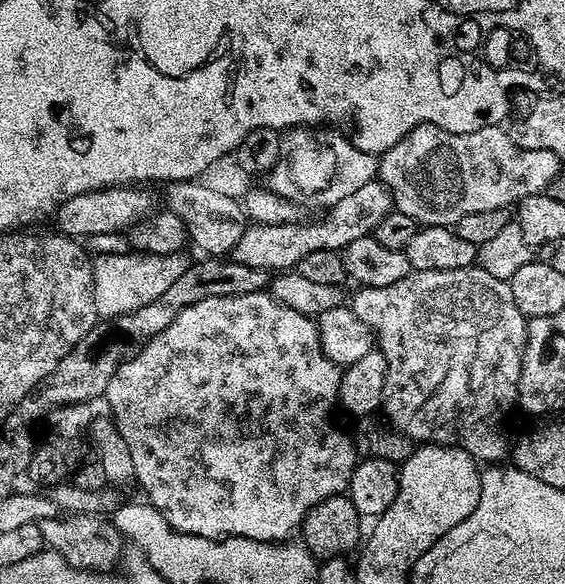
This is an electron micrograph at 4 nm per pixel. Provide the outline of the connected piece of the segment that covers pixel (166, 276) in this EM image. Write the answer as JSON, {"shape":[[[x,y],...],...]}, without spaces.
{"shape":[[[129,253],[130,255],[102,255],[93,260],[94,264],[94,300],[99,316],[103,320],[115,319],[117,315],[127,315],[148,301],[156,301],[160,293],[165,293],[184,273],[188,266],[185,254],[147,255]]]}

